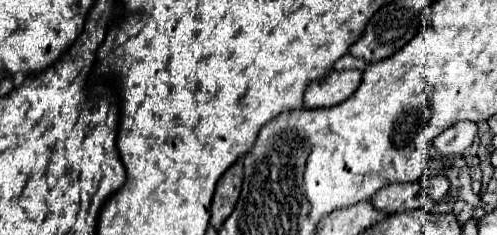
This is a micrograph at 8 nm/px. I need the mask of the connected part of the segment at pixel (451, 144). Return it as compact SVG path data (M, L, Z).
M459 122L453 128L447 128L441 136L437 136L433 144L441 156L451 156L465 152L473 144L475 136L477 136L477 124L471 126L469 122Z

